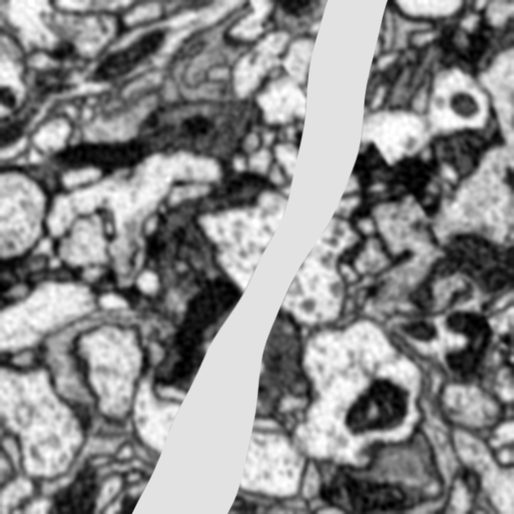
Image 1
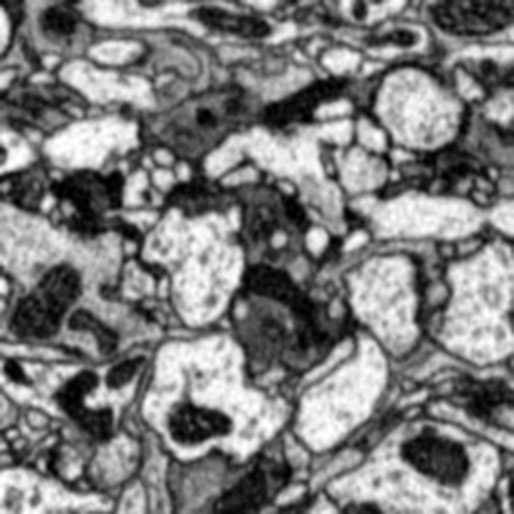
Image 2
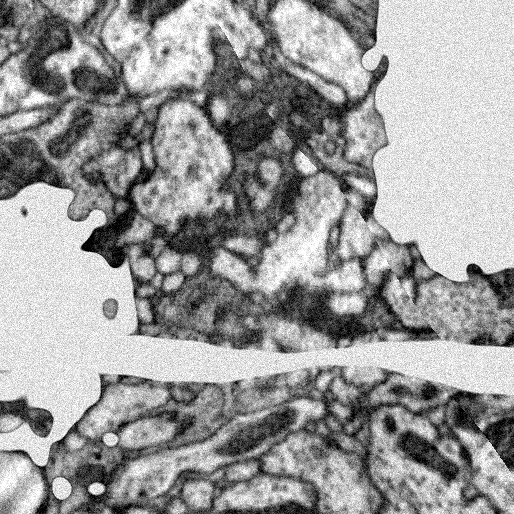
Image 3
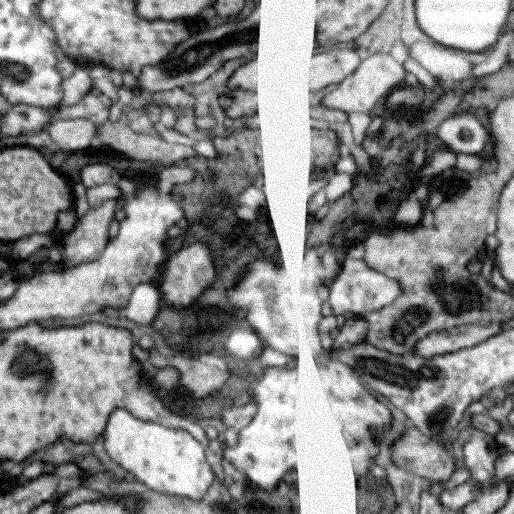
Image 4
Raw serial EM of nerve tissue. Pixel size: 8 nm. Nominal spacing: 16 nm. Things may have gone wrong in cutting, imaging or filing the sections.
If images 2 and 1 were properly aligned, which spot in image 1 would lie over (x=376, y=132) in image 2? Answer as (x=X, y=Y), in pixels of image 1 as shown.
(x=55, y=217)

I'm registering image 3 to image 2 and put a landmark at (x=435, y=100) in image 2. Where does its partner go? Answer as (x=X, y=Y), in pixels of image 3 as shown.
(x=470, y=317)

